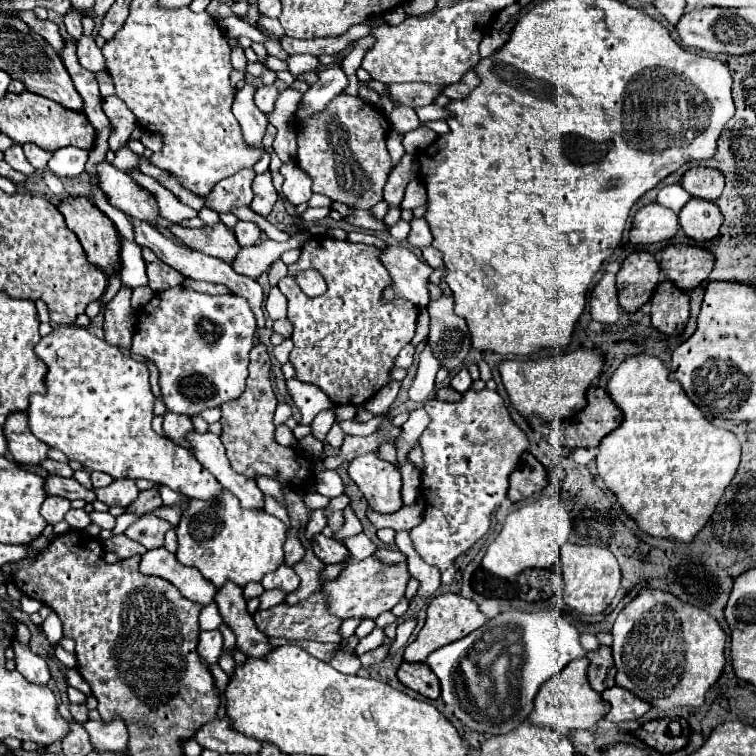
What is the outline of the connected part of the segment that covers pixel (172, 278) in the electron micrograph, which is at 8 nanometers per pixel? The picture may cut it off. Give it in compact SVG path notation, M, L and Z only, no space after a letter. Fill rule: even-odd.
M142 247L142 257L146 261L150 289L154 293L160 293L164 289L170 289L170 287L176 287L176 285L182 285L184 283L184 277L178 271L174 271L172 267L164 265L150 249L144 249Z

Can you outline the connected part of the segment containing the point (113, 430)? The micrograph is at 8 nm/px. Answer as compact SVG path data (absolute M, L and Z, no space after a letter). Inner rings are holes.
M64 325L54 327L54 331L40 339L36 345L36 355L46 363L48 373L46 393L34 395L26 409L28 427L30 431L48 447L60 449L68 459L82 463L88 471L102 471L114 479L150 479L154 483L168 485L174 491L184 493L186 497L194 499L216 499L222 495L222 485L204 469L194 455L182 445L160 437L152 429L152 407L154 395L148 383L148 367L134 357L126 357L120 353L118 347L108 345L106 341L92 335L88 329L78 325Z

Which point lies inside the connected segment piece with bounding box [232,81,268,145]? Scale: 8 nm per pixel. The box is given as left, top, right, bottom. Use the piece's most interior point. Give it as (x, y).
(253, 122)

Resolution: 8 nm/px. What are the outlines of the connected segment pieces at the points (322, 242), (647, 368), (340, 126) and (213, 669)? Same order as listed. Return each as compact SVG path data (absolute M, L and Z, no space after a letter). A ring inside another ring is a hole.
M318 235L318 237L312 237L302 247L300 259L288 265L288 275L278 283L278 289L288 299L288 319L294 329L290 337L294 343L294 349L290 353L290 363L296 369L294 379L320 387L334 405L360 407L366 401L370 401L380 389L392 383L390 369L394 367L394 361L400 349L406 343L410 343L414 337L418 307L412 305L410 301L384 301L382 291L388 287L388 281L392 279L388 269L378 259L380 253L382 249L372 245L348 243L328 235ZM304 269L316 269L322 273L328 285L328 291L324 295L308 297L302 293L302 289L296 285L294 275Z
M638 355L626 359L610 377L606 391L622 409L624 421L616 431L602 439L598 447L598 475L604 485L616 495L622 511L636 521L636 525L652 535L668 541L690 543L696 533L712 517L724 489L738 473L740 441L734 433L714 427L702 411L688 399L684 389L668 379L670 369L658 357Z
M340 93L316 117L298 119L294 129L298 143L296 163L312 179L312 193L346 203L350 209L372 209L384 199L384 183L392 169L386 149L390 125L378 107L364 103L360 97Z
M210 665L210 673L214 675L214 681L216 681L218 693L224 697L224 689L228 687L228 675L220 669L220 665Z

